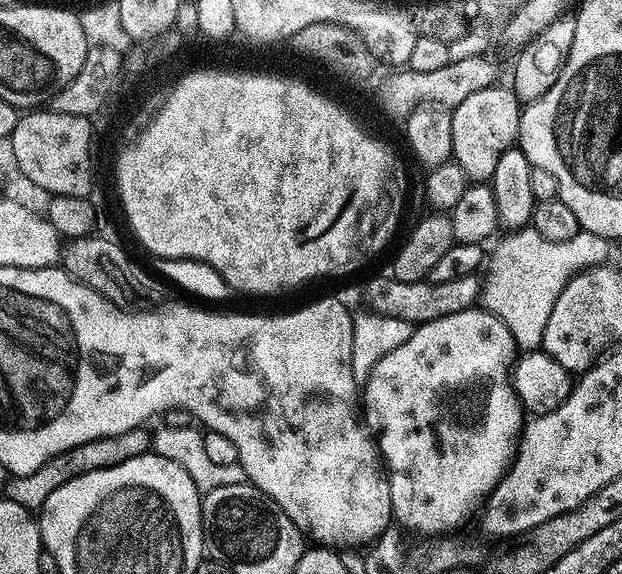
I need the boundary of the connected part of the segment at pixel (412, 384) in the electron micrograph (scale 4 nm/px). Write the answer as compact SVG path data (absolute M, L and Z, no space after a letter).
M475 307L472 309L465 309L464 311L456 311L456 315L444 315L440 319L432 319L428 323L417 326L411 332L408 339L404 339L404 343L400 343L400 347L396 347L392 351L388 351L388 355L384 355L384 359L380 359L380 363L376 363L376 367L372 367L370 372L370 377L364 382L363 391L360 393L360 405L364 410L364 421L368 426L371 433L376 435L376 440L378 442L378 452L384 462L385 468L388 470L388 480L390 482L390 512L392 514L393 520L397 522L403 530L408 531L411 529L412 532L418 533L417 535L444 535L456 525L460 524L466 511L476 502L481 502L491 490L495 488L498 483L499 478L502 477L503 473L506 471L508 464L512 459L512 454L516 449L516 442L519 440L520 434L524 428L524 410L522 405L518 401L518 397L512 392L511 386L508 384L508 380L512 371L512 366L516 360L516 346L514 343L514 336L508 331L508 327L504 327L504 323L500 318L498 318L495 313L490 313L485 307Z

